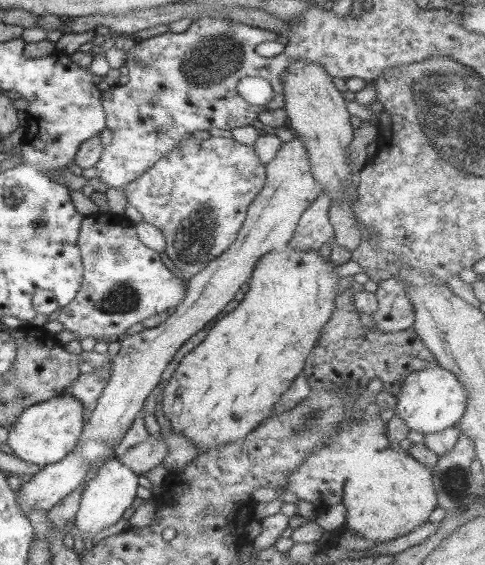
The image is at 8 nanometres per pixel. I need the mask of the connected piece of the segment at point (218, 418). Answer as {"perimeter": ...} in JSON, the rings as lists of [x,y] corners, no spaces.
{"perimeter":[[[284,247],[282,251],[270,251],[268,255],[262,255],[247,279],[249,288],[237,307],[207,330],[206,337],[204,337],[202,343],[199,343],[182,358],[174,373],[170,376],[170,380],[164,383],[162,410],[172,426],[171,430],[189,439],[192,445],[198,449],[198,453],[202,453],[227,443],[236,442],[239,444],[241,439],[244,439],[256,425],[268,418],[271,415],[271,407],[280,399],[281,394],[290,388],[292,381],[301,374],[304,367],[303,361],[307,358],[307,355],[310,355],[310,350],[315,346],[319,338],[320,330],[332,315],[332,310],[335,306],[334,299],[338,294],[336,292],[337,278],[335,265],[330,260],[320,257],[315,251],[292,251],[292,249]]]}

